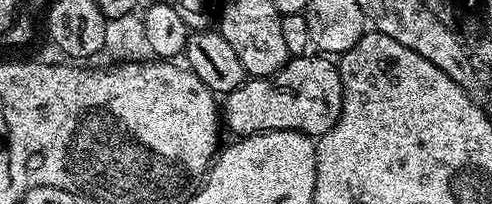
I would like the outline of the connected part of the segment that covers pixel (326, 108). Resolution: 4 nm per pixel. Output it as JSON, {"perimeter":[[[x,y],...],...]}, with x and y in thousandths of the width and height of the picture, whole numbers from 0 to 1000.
{"perimeter":[[[628,255],[587,279],[585,309],[547,387],[506,377],[484,431],[476,431],[476,451],[467,451],[453,485],[451,598],[461,632],[465,618],[480,667],[530,657],[551,623],[557,637],[604,637],[608,657],[622,657],[642,686],[652,657],[671,647],[671,627],[679,627],[695,549],[697,485],[689,319],[673,279]]]}

